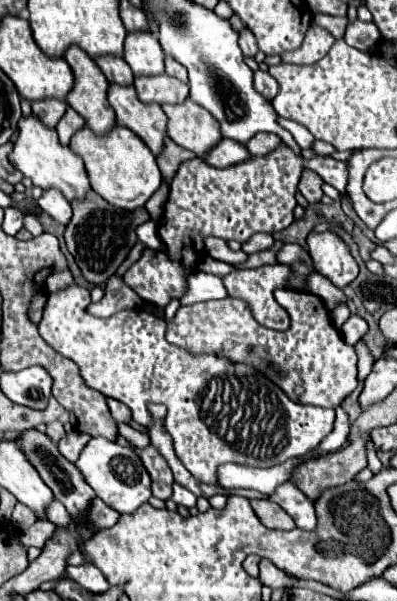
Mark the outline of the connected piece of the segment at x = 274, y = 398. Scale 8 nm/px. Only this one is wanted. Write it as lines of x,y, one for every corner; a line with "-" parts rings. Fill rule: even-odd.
78,284
48,294
44,316
40,320
40,336
62,356
74,360
80,366
86,384
104,396
124,402
132,410
132,418
142,424
152,424
148,404
164,404
168,408
164,416
164,428
174,440
174,450
182,464
194,474
196,480
216,484
218,468
234,462
244,466
276,466
288,458
298,458
312,452
334,428
334,410
302,406
284,396
268,378
248,374
248,366
230,364
220,356
190,356
186,350
168,344
166,322
144,310
126,310
110,318
96,318
86,312
90,304
90,292

